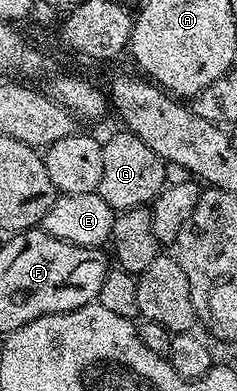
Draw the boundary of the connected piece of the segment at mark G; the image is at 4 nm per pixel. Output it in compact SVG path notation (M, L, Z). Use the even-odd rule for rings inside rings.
M120 130L114 136L104 137L101 149L103 150L103 179L99 182L97 191L113 208L114 213L126 212L132 208L143 208L152 205L153 200L159 195L165 182L165 161L128 130Z

